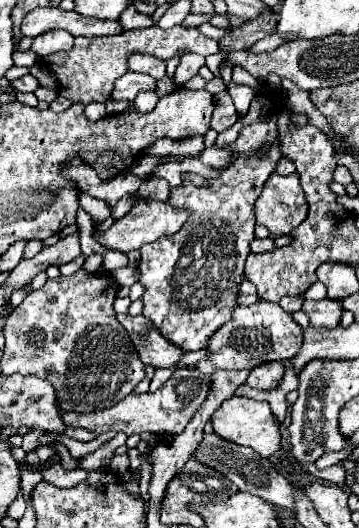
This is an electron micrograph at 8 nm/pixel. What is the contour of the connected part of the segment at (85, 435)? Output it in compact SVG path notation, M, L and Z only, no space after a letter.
M68 426L68 430L65 430L64 434L70 436L70 438L76 438L76 440L80 440L80 442L90 442L90 440L96 438L94 432L90 432L90 430L86 430L86 428L74 428L74 426Z

